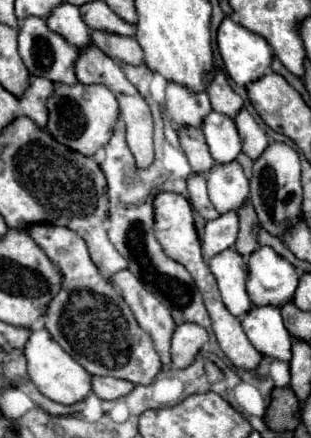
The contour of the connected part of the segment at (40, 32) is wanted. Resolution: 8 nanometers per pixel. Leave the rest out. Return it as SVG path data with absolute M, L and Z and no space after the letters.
M29 16L23 22L23 26L19 28L19 54L21 54L27 70L35 76L45 76L53 82L67 82L67 84L77 82L75 60L79 56L79 50L73 44L69 44L61 34L49 30L43 18Z

